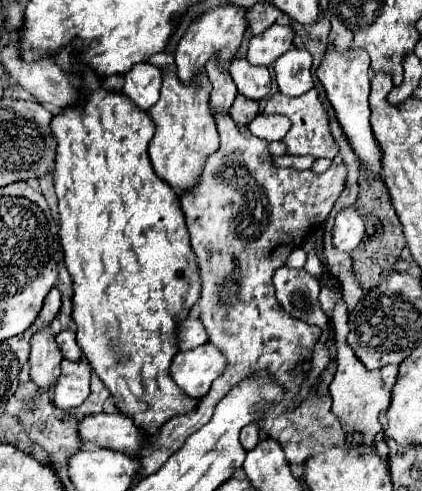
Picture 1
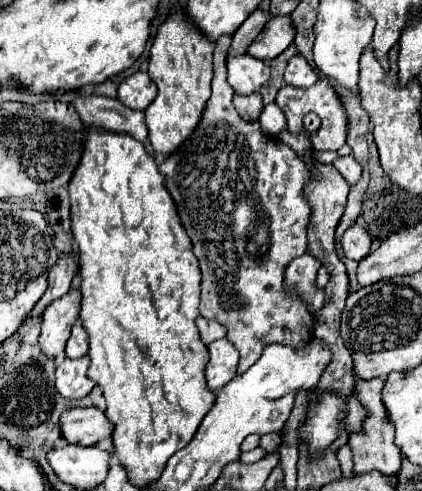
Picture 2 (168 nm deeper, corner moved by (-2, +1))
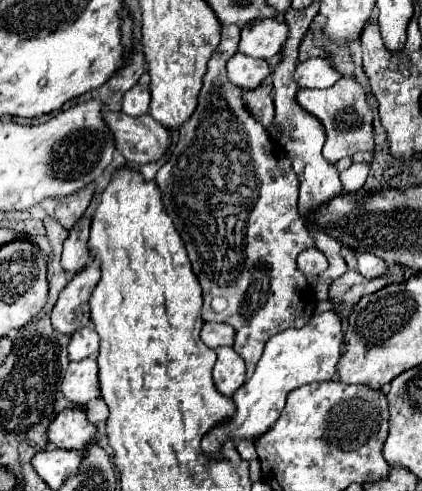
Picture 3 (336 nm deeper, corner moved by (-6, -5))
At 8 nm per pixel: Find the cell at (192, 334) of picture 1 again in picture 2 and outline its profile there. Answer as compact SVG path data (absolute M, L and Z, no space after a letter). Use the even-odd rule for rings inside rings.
M198 317L198 319L196 319L196 325L198 325L198 329L200 329L202 343L206 343L206 345L210 345L210 343L216 341L216 339L226 337L226 329L224 329L218 321L210 321L210 319Z

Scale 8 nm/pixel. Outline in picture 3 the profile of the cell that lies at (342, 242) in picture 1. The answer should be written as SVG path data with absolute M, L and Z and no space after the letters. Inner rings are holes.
M356 251L356 259L358 259L358 271L364 277L374 279L374 277L380 277L386 271L386 263L370 251Z

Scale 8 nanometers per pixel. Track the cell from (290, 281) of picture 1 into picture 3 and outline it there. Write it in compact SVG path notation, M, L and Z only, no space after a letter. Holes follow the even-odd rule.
M308 249L298 255L298 271L304 275L320 275L326 271L328 259L318 251L318 249Z

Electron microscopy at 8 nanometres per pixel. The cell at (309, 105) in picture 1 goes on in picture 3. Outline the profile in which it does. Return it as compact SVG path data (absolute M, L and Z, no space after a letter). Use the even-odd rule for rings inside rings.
M342 77L330 89L300 89L296 99L298 99L298 105L304 107L304 111L318 117L320 123L324 125L326 145L324 145L322 155L330 163L336 163L338 159L350 157L358 151L372 151L374 149L372 111L368 109L364 89L352 77Z

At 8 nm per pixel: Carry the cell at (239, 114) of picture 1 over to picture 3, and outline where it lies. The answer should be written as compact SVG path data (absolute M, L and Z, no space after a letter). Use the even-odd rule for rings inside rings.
M264 81L260 87L246 91L242 95L242 101L246 103L248 111L254 115L254 119L258 119L258 123L262 123L266 129L272 125L274 121L274 101L272 101L272 83Z

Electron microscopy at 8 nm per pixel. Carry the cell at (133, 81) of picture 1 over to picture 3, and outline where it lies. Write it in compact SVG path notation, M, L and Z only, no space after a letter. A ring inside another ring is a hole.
M136 83L130 91L124 93L122 97L122 111L126 115L144 115L150 109L150 87Z

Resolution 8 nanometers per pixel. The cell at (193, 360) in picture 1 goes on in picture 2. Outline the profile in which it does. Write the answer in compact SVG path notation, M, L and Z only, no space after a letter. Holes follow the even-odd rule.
M218 339L208 345L210 361L206 365L206 381L212 391L222 389L234 375L238 367L238 351L228 339Z

